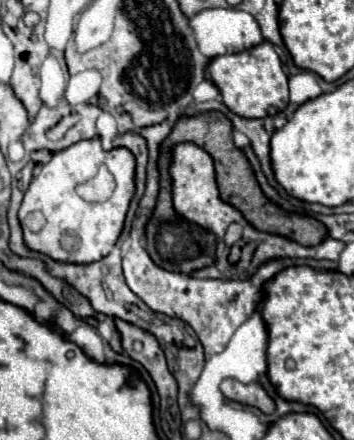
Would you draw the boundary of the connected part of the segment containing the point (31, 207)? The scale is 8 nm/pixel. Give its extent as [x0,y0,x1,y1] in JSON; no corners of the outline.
[19,138,135,264]

